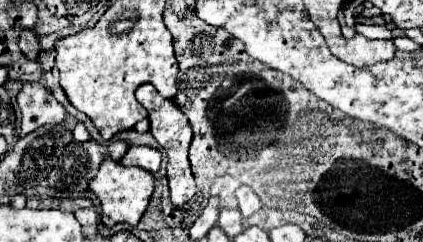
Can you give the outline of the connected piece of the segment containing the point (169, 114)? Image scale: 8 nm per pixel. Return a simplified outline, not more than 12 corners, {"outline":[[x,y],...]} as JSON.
{"outline":[[152,84],[136,98],[148,110],[152,136],[168,154],[172,204],[196,194],[188,162],[190,122]]}

